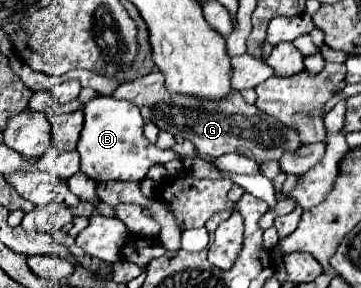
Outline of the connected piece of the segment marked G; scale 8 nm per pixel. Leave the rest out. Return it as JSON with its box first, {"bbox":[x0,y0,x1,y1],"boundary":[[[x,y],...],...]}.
{"bbox":[113,71,303,163],"boundary":[[[153,71],[151,75],[133,83],[119,85],[113,97],[135,103],[141,109],[143,119],[153,121],[159,129],[189,139],[205,161],[213,161],[215,157],[225,153],[245,155],[255,159],[257,163],[279,161],[283,153],[293,153],[303,145],[299,133],[293,127],[287,127],[275,117],[265,115],[265,111],[261,111],[257,105],[245,103],[245,99],[237,91],[229,97],[229,101],[207,101],[189,99],[189,95],[169,95],[169,91],[165,91],[163,87],[161,71]]]}

